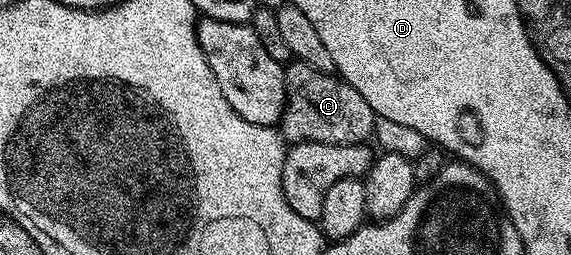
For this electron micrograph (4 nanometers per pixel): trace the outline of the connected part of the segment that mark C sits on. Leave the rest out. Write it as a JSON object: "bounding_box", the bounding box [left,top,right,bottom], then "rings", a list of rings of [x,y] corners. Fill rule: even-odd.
{"bounding_box":[279,59,377,145],"rings":[[[295,59],[285,68],[285,87],[286,100],[279,131],[286,142],[360,145],[374,136],[377,118],[374,109],[355,87],[351,87],[340,77],[319,72],[309,64]]]}

